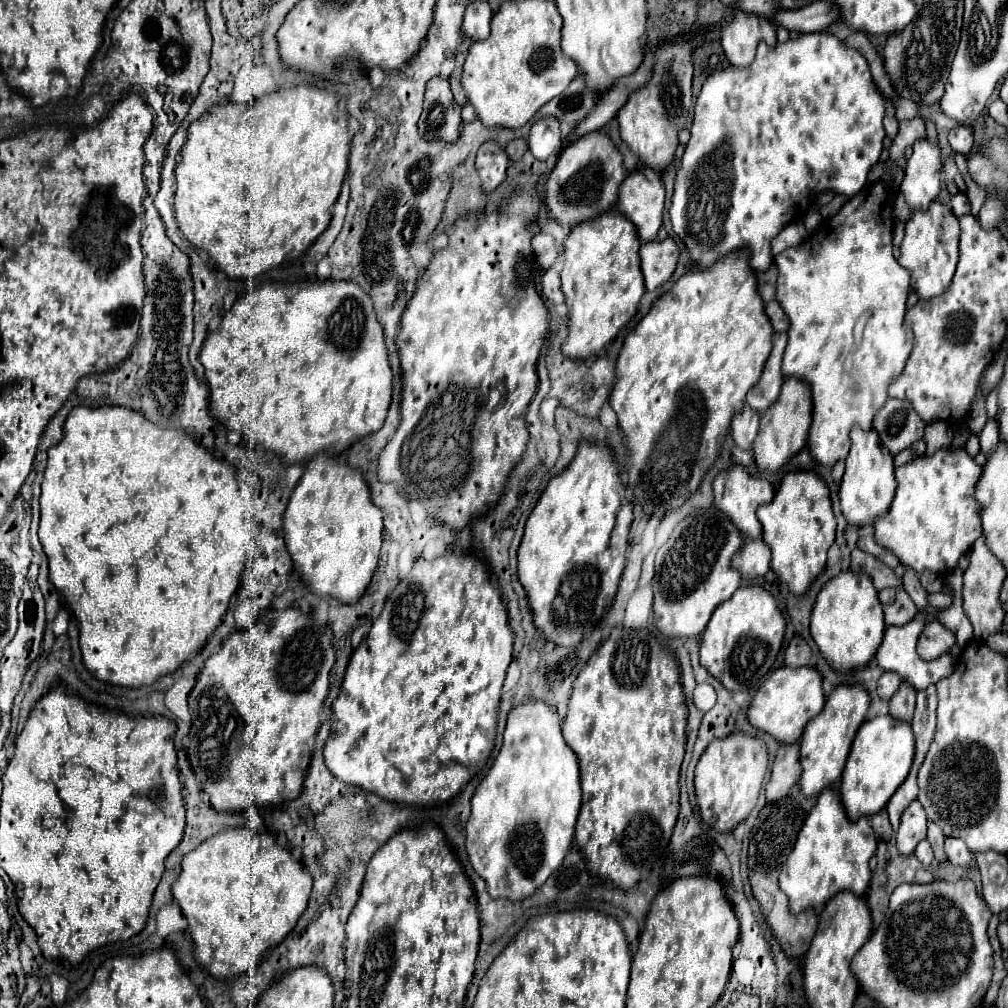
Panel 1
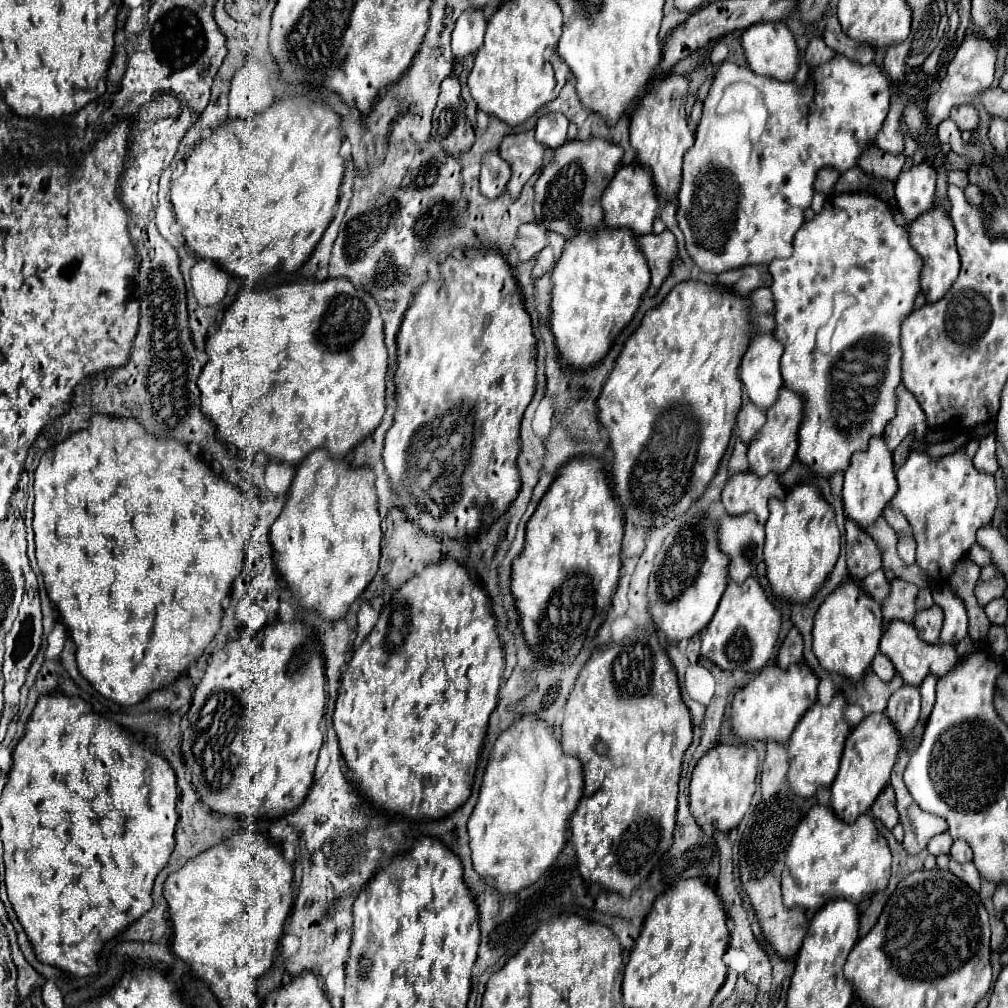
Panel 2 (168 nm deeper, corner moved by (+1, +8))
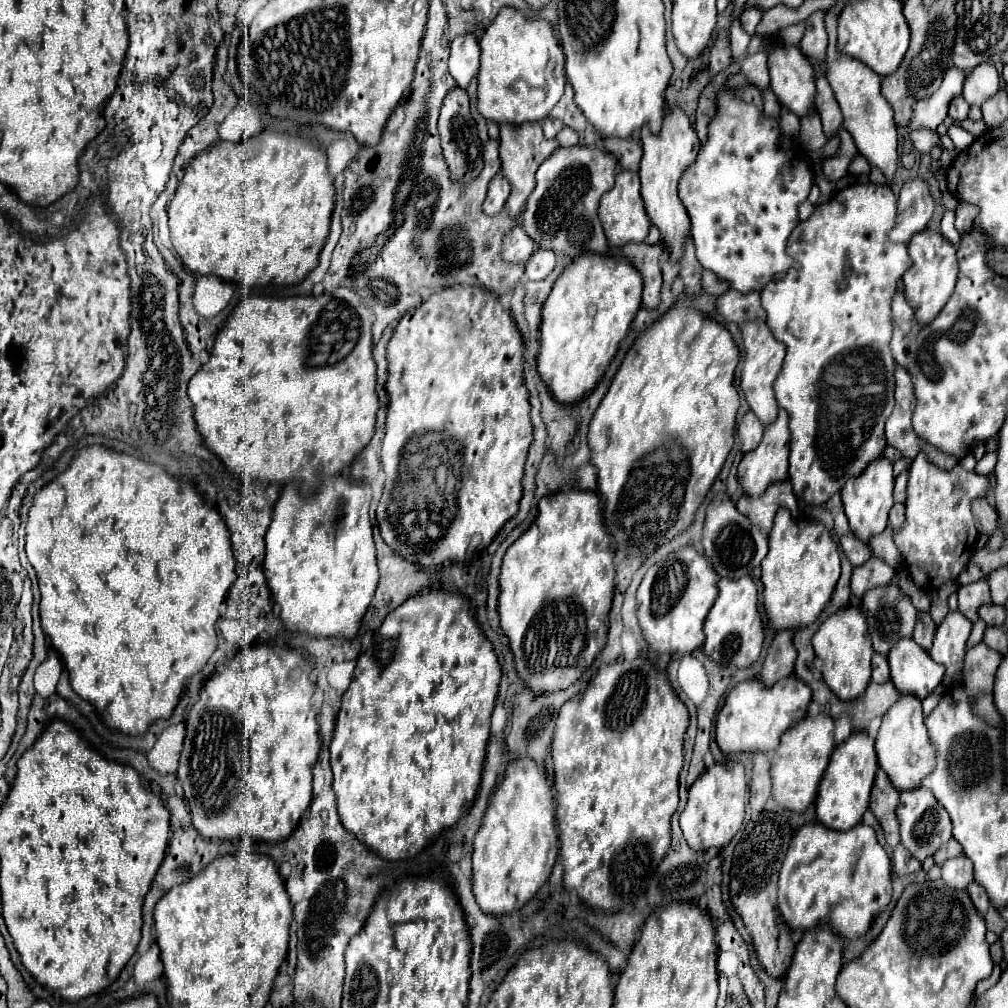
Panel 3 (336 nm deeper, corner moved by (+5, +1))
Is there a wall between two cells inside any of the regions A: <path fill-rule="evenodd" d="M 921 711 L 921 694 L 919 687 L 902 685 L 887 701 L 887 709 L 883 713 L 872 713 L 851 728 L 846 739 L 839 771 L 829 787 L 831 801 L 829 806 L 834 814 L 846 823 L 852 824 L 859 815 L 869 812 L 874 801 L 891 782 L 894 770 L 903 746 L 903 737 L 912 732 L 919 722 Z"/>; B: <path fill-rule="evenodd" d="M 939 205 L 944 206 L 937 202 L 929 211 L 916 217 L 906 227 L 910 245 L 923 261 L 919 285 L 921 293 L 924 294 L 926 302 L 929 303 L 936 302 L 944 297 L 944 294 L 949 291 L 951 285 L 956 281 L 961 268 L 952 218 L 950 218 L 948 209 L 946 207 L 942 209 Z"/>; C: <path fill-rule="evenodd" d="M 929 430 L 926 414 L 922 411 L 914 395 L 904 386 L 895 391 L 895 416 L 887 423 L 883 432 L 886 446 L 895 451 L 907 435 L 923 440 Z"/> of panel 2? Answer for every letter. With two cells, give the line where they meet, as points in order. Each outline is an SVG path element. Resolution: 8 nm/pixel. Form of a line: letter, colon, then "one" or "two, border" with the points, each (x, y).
A: two, border (885, 711), (893, 725), (902, 738)
B: one
C: one

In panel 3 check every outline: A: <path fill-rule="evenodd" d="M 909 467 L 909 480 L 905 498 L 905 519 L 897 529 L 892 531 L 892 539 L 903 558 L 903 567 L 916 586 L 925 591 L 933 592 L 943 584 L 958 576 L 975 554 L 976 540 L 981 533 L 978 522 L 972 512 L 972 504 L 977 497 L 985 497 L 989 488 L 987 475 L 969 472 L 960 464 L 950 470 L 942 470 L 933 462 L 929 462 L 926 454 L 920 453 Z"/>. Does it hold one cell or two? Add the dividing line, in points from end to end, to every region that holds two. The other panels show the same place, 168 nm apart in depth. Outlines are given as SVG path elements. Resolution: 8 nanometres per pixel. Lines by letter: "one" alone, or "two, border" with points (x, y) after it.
A: one

